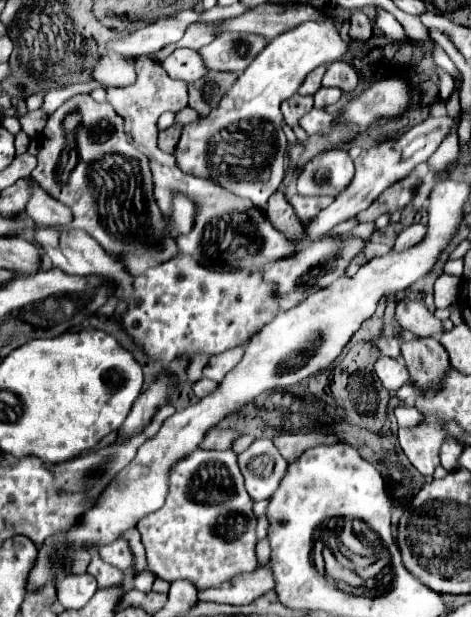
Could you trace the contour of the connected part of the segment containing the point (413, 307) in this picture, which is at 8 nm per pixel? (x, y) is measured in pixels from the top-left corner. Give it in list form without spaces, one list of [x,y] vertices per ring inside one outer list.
[[[399,299],[395,307],[395,319],[399,329],[411,331],[417,337],[431,337],[435,333],[441,333],[441,321],[435,315],[431,315],[427,307],[417,299]]]

